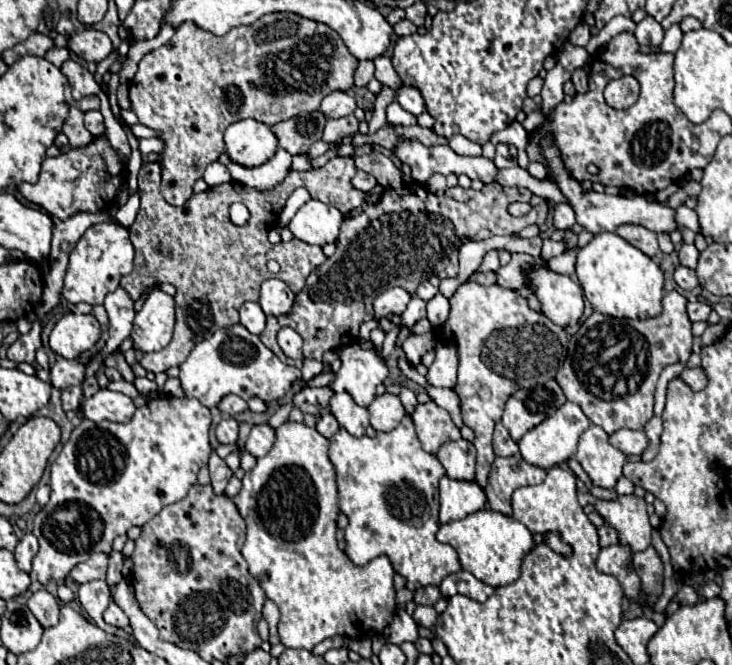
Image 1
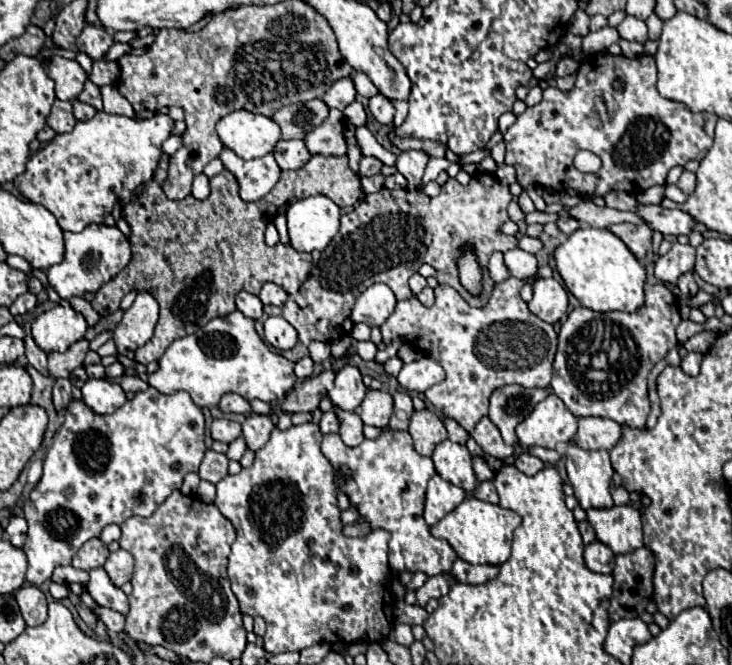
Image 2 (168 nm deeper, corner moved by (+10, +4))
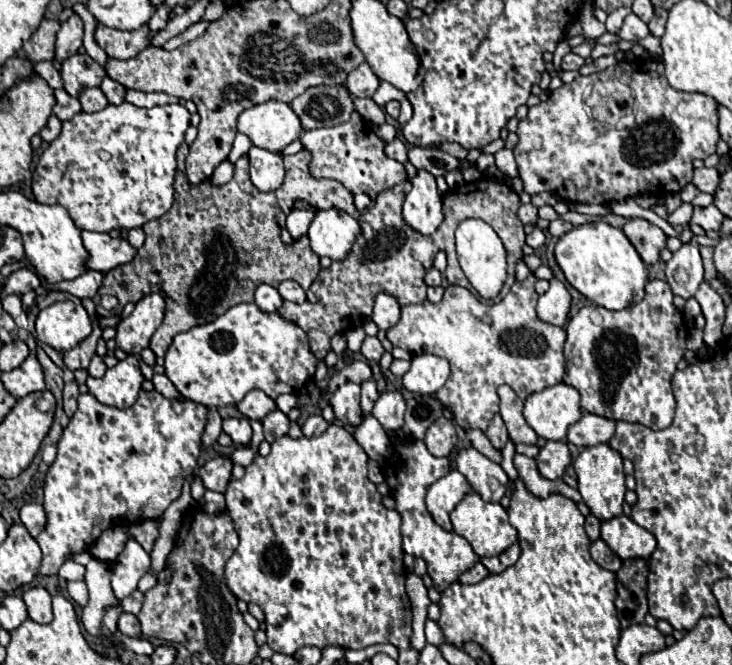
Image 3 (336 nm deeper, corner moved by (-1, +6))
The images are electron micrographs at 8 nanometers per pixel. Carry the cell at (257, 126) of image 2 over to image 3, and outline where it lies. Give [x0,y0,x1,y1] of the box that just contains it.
[238,101,302,153]

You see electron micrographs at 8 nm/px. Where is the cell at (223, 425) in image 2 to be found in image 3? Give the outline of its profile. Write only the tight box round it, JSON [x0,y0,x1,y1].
[222,417,252,445]

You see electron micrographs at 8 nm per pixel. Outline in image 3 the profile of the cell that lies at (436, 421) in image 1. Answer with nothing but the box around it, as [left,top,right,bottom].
[424,417,458,457]

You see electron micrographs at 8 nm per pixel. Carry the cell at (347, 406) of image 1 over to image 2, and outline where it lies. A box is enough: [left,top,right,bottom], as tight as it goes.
[337,411,365,447]

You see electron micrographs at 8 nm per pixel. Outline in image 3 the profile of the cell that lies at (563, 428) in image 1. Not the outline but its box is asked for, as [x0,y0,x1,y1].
[524,383,580,441]

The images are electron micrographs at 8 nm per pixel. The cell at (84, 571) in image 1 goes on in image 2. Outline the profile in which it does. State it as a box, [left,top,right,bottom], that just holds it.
[73,539,109,571]

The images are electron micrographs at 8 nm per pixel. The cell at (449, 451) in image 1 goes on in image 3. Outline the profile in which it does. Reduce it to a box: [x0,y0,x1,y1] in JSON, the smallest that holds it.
[456,447,508,501]

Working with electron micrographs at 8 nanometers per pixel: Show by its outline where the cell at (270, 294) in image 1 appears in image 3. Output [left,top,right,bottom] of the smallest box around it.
[278,281,306,303]

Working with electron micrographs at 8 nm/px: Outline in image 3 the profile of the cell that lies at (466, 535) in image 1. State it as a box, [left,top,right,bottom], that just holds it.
[450,491,518,557]

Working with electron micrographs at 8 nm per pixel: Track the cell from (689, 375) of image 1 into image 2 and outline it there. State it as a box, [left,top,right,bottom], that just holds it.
[681,353,703,375]

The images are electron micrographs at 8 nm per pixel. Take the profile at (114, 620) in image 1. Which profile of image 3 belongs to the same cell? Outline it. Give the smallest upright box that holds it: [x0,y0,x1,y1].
[118,613,140,637]

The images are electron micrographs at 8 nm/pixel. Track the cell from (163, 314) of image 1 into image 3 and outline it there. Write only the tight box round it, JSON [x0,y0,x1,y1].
[116,293,166,355]

